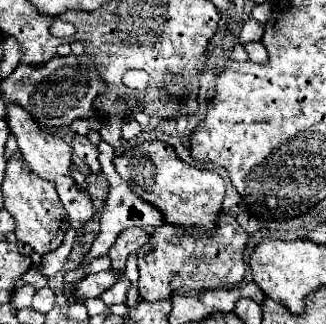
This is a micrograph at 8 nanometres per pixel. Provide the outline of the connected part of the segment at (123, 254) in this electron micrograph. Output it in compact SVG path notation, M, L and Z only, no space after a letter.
M131 227L131 229L125 229L119 234L107 253L111 259L111 269L117 271L117 279L123 279L127 257L133 251L141 249L145 243L149 243L149 239L151 239L151 233L141 229L141 227Z

